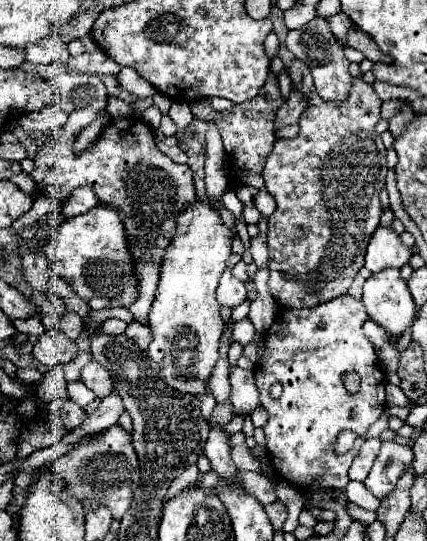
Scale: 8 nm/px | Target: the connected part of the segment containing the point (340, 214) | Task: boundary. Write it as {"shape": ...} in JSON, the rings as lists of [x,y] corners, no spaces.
{"shape":[[[355,78],[353,80],[353,88],[349,92],[347,102],[343,104],[333,104],[333,102],[325,102],[321,106],[309,106],[301,120],[299,120],[299,136],[291,138],[291,140],[277,140],[273,146],[273,152],[267,156],[267,164],[263,170],[263,180],[267,186],[267,192],[275,198],[277,202],[277,210],[273,212],[273,216],[269,216],[269,230],[267,230],[267,246],[269,246],[269,290],[273,294],[273,298],[277,302],[283,302],[283,306],[299,306],[299,308],[311,308],[311,306],[319,306],[323,302],[329,302],[333,298],[343,296],[355,274],[359,272],[359,268],[363,268],[363,258],[365,258],[365,250],[369,244],[371,234],[375,232],[375,202],[377,202],[377,178],[385,178],[387,174],[387,160],[385,160],[385,146],[381,142],[381,136],[375,132],[375,124],[379,122],[379,108],[381,108],[381,100],[375,94],[373,86],[365,84],[363,80]]]}

